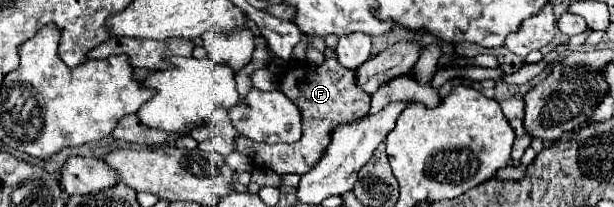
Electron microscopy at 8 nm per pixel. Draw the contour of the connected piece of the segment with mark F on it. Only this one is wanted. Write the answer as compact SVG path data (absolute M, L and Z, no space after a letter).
M326 47L324 51L324 63L318 67L310 65L290 65L284 69L282 75L282 87L280 87L290 101L296 103L296 107L302 113L302 139L292 143L292 145L270 145L270 143L256 143L246 137L236 137L236 151L246 155L254 167L260 169L272 169L278 175L286 173L296 173L304 175L320 155L324 153L328 141L330 141L330 131L340 125L354 121L354 117L362 117L370 111L370 95L356 85L356 69L346 69L338 63L336 49Z

